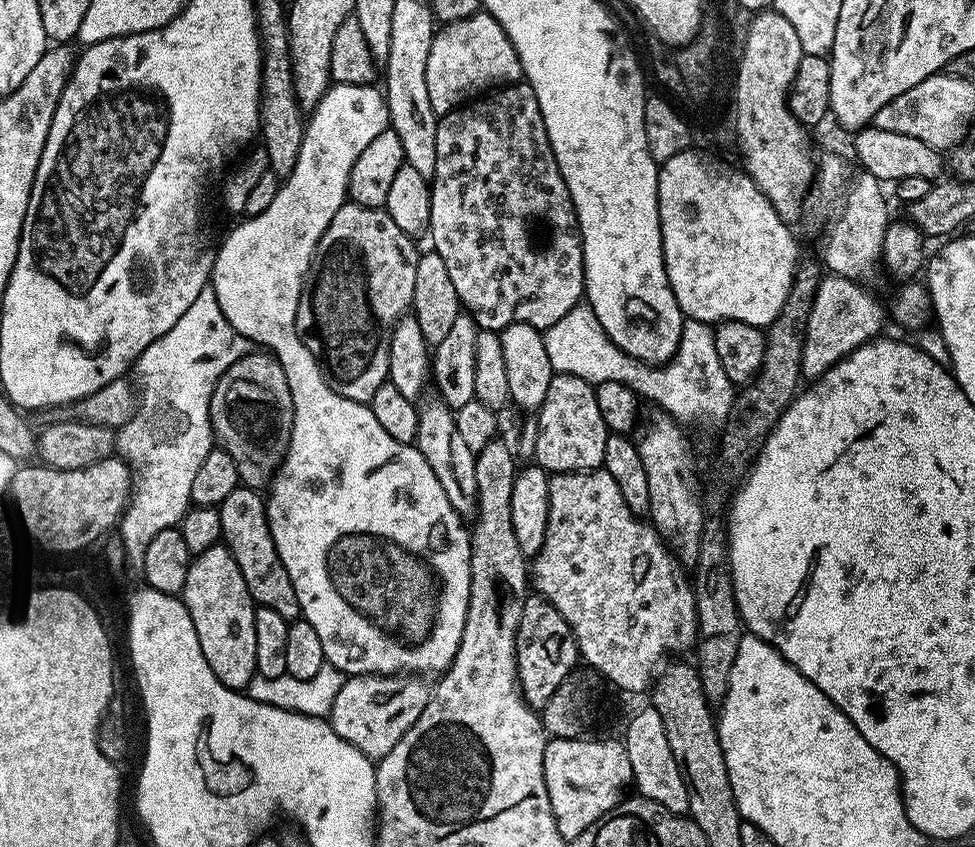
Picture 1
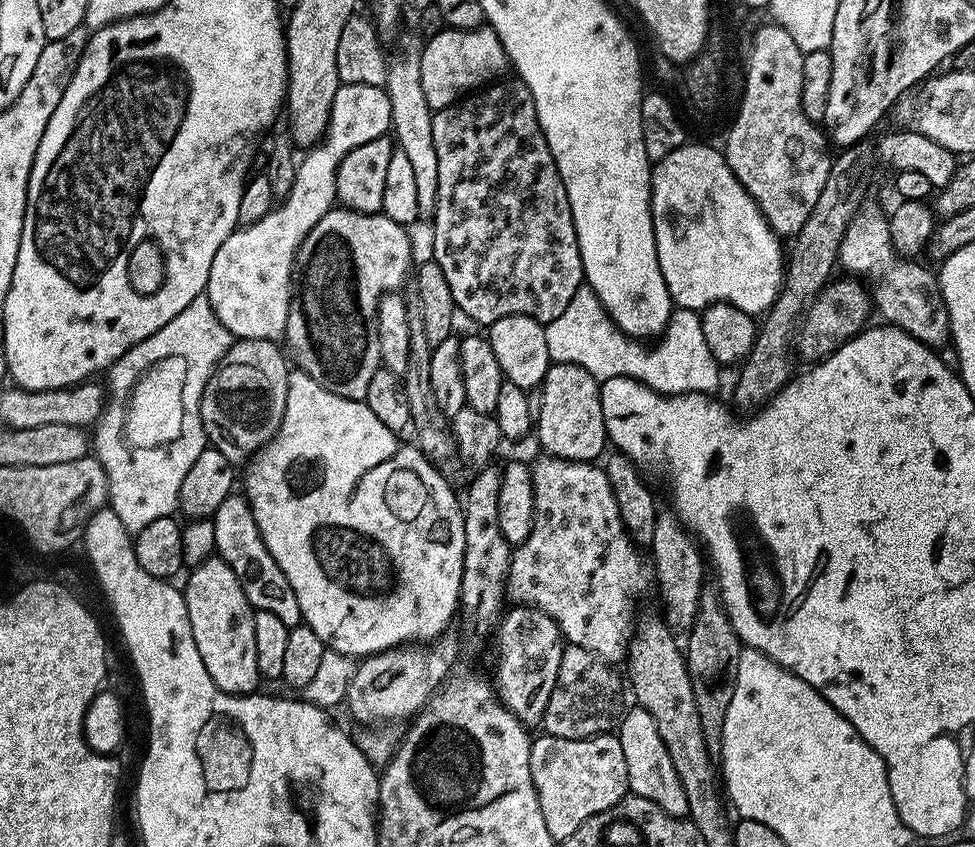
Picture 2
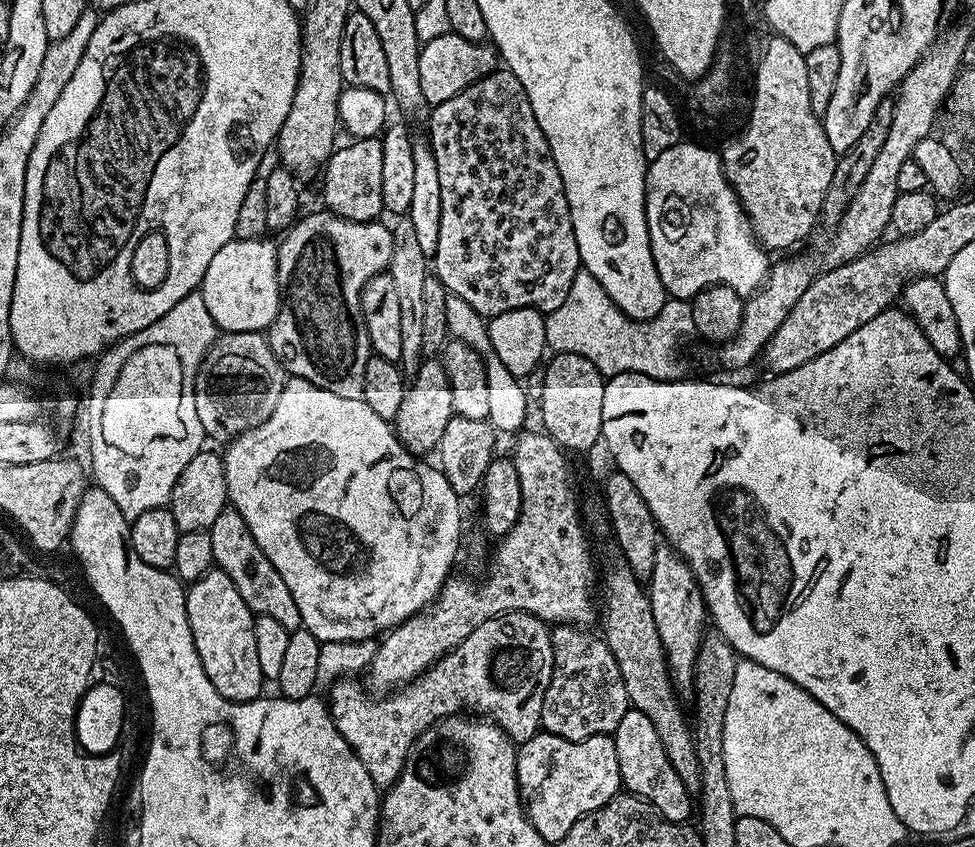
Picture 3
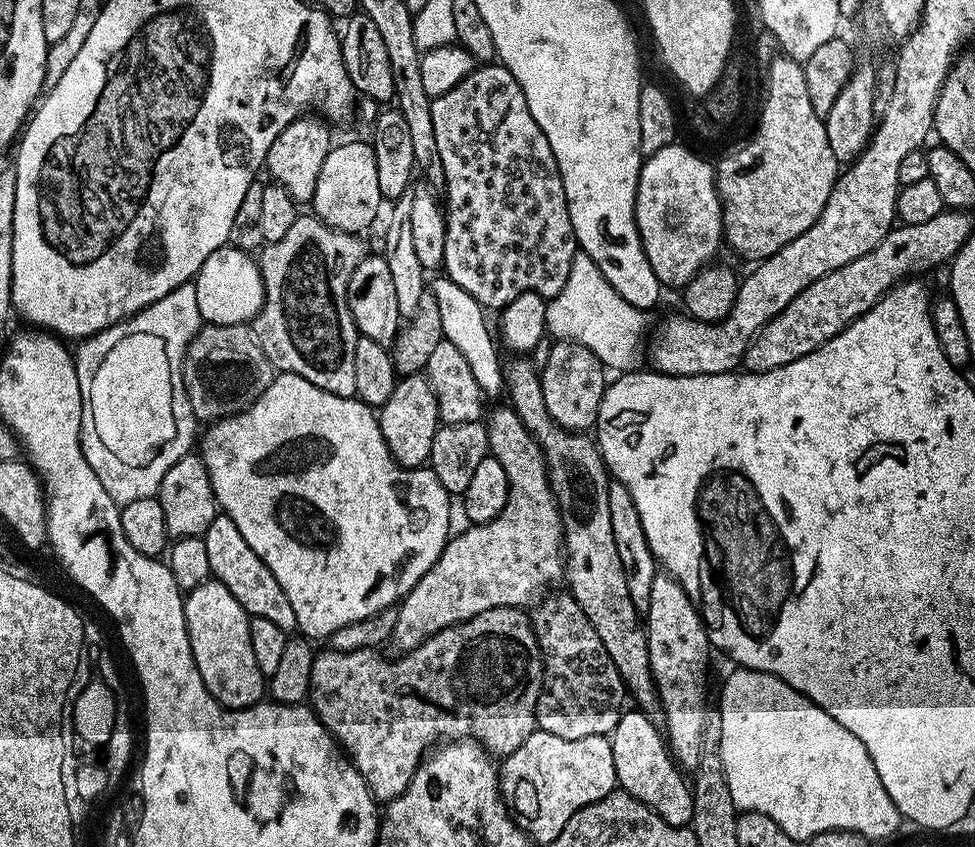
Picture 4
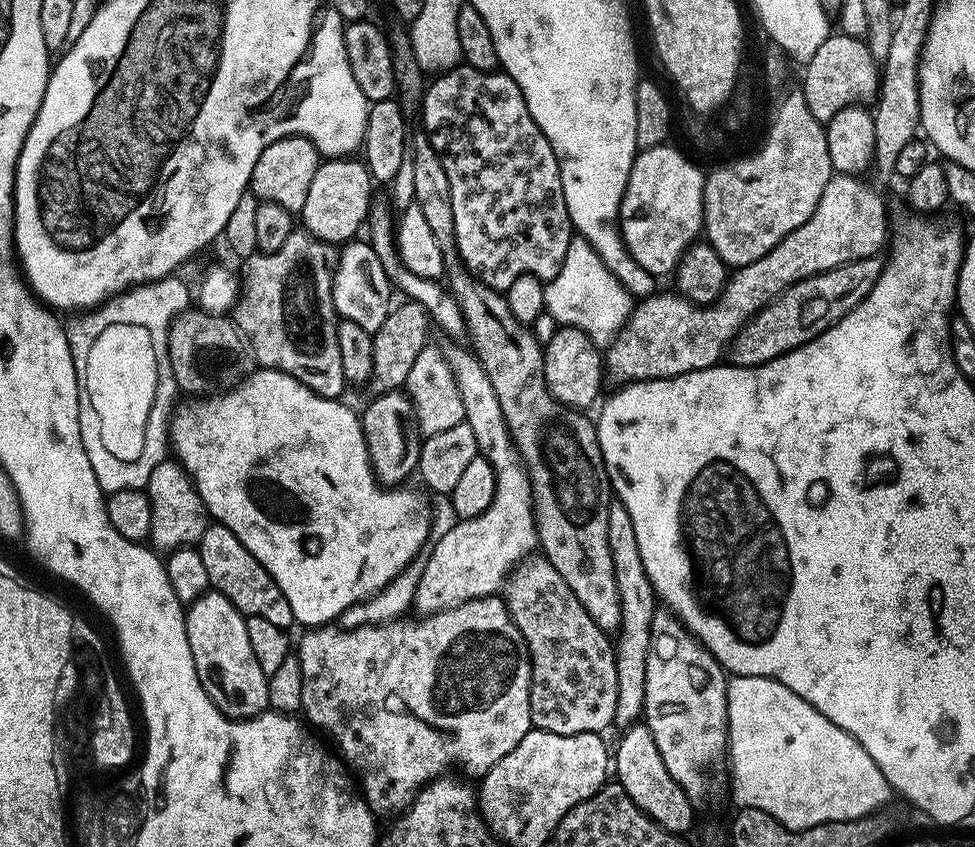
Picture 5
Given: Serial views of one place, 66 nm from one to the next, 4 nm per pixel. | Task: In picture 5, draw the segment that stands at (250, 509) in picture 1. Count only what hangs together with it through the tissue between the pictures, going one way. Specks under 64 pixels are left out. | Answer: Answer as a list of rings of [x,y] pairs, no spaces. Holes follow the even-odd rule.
[[[209,523],[198,547],[211,587],[230,598],[230,602],[239,612],[243,612],[245,617],[267,618],[268,621],[274,622],[274,626],[285,630],[293,627],[292,611],[290,602],[286,602],[286,594],[278,590],[278,582],[270,578],[262,562],[258,562],[258,558],[254,558],[254,554],[250,554],[250,550],[246,550],[242,542],[238,542],[236,535],[225,524]]]

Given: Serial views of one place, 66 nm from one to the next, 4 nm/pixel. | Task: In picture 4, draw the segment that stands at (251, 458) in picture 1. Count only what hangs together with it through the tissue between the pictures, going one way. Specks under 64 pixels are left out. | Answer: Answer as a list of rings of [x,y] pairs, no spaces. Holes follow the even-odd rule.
[[[205,323],[203,327],[184,352],[184,392],[198,419],[215,422],[243,412],[249,404],[254,404],[272,381],[274,369],[257,346],[247,323]]]

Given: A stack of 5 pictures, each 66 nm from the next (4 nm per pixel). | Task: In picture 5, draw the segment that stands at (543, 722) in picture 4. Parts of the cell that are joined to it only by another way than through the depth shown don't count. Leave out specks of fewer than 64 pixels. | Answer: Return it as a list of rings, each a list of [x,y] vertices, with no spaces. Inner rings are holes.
[[[529,558],[508,577],[502,599],[532,659],[533,725],[541,732],[563,736],[607,733],[607,728],[613,727],[618,706],[616,650],[609,633],[602,631],[594,618],[586,614],[586,606],[566,586],[566,578],[554,570],[549,560]]]

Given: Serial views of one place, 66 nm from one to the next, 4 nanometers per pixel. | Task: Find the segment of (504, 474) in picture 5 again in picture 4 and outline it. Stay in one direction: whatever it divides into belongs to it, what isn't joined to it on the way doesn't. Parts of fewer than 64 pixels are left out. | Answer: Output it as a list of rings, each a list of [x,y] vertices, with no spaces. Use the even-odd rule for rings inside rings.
[[[510,406],[494,409],[492,417],[486,420],[486,427],[489,453],[498,462],[502,462],[502,470],[506,470],[506,506],[498,514],[498,518],[485,524],[465,527],[465,532],[460,532],[457,536],[455,533],[442,550],[438,562],[434,562],[431,570],[400,601],[395,609],[396,621],[392,623],[390,644],[401,648],[401,653],[411,652],[420,647],[429,636],[438,634],[444,628],[453,628],[455,624],[466,622],[486,610],[527,609],[551,589],[548,588],[551,584],[556,584],[559,580],[561,583],[565,579],[564,521],[560,519],[560,507],[556,505],[556,496],[548,481],[548,464],[544,461],[543,450],[520,421],[520,415]]]

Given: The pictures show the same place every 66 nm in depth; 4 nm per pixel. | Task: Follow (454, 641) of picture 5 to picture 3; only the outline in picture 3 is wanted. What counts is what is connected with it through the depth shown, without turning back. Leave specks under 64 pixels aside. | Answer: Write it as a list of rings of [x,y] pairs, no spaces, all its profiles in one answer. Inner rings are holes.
[[[506,612],[482,622],[470,638],[426,669],[424,675],[391,694],[373,698],[359,679],[340,678],[331,685],[326,703],[338,734],[366,766],[377,789],[387,790],[402,774],[412,743],[437,720],[455,717],[463,708],[497,724],[517,746],[534,738],[542,728],[542,702],[553,670],[549,625],[528,612]]]

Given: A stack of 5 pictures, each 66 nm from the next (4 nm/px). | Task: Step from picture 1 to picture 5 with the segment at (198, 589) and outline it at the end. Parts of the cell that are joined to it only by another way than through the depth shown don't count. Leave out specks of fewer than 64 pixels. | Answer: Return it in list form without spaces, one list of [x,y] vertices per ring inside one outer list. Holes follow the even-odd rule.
[[[215,590],[203,592],[195,602],[187,605],[184,625],[186,638],[190,642],[190,654],[194,654],[194,670],[198,670],[198,682],[202,682],[210,702],[214,702],[214,706],[218,706],[218,710],[232,720],[249,720],[251,716],[259,716],[265,711],[269,707],[268,676],[262,666],[258,666],[258,658],[254,658],[250,637],[246,635],[246,617],[232,605],[230,598]]]

